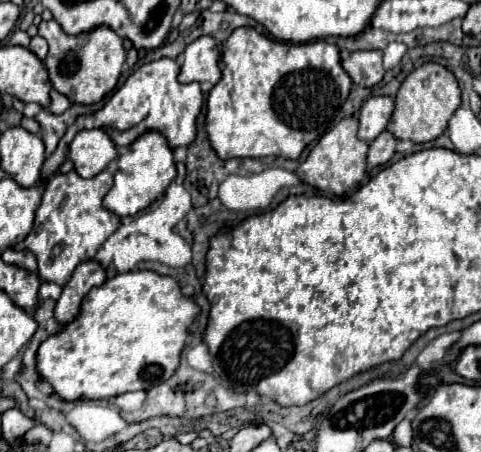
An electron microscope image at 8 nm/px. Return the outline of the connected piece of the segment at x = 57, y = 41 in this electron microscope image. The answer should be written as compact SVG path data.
M49 20L39 24L39 36L49 44L49 54L45 58L49 82L53 90L67 96L73 104L97 104L117 86L125 62L125 48L123 40L109 28L97 28L83 36L67 36L55 20Z

